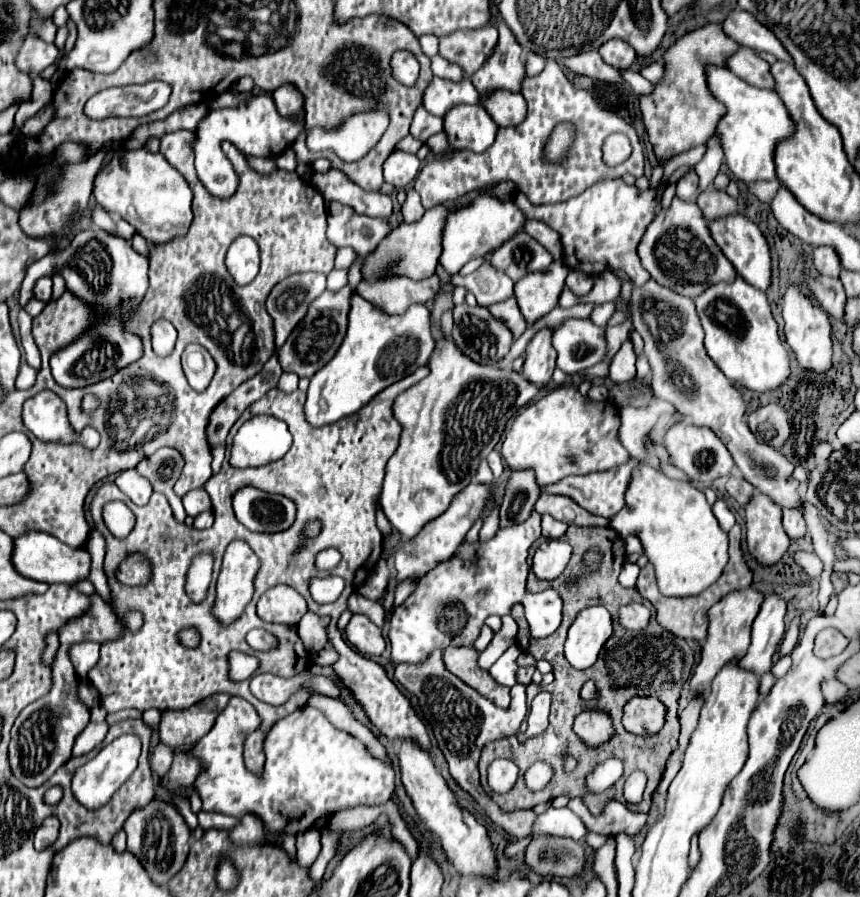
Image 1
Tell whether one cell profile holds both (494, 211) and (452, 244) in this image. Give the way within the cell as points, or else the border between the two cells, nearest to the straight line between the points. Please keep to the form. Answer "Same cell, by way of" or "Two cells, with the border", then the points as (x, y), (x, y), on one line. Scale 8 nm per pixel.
Same cell, by way of (473, 228)

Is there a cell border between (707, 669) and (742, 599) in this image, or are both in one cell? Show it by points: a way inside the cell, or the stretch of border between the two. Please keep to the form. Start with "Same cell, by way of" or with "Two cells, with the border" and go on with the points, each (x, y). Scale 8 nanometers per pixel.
Same cell, by way of (719, 631)

